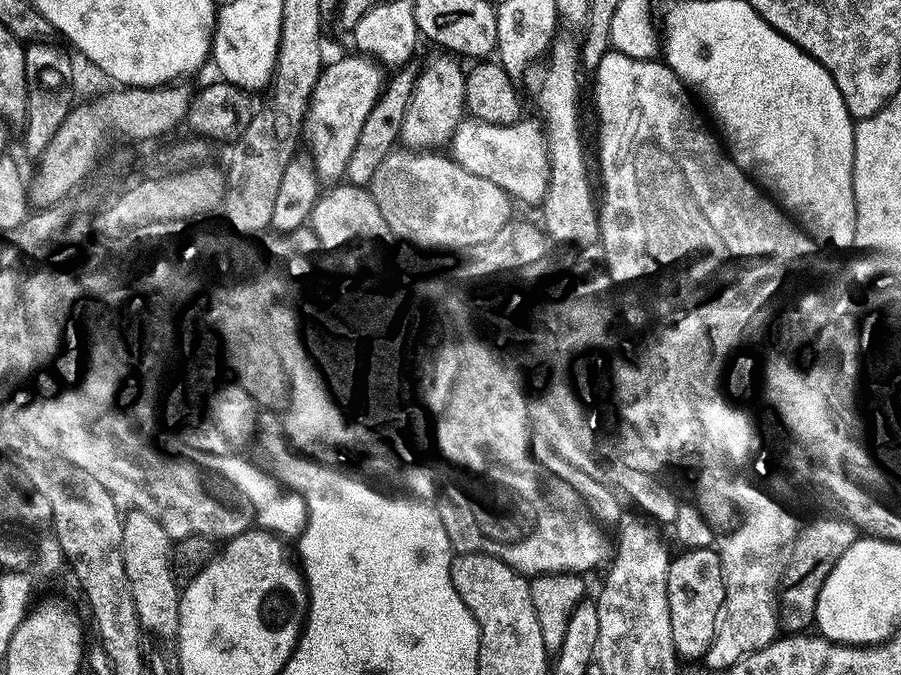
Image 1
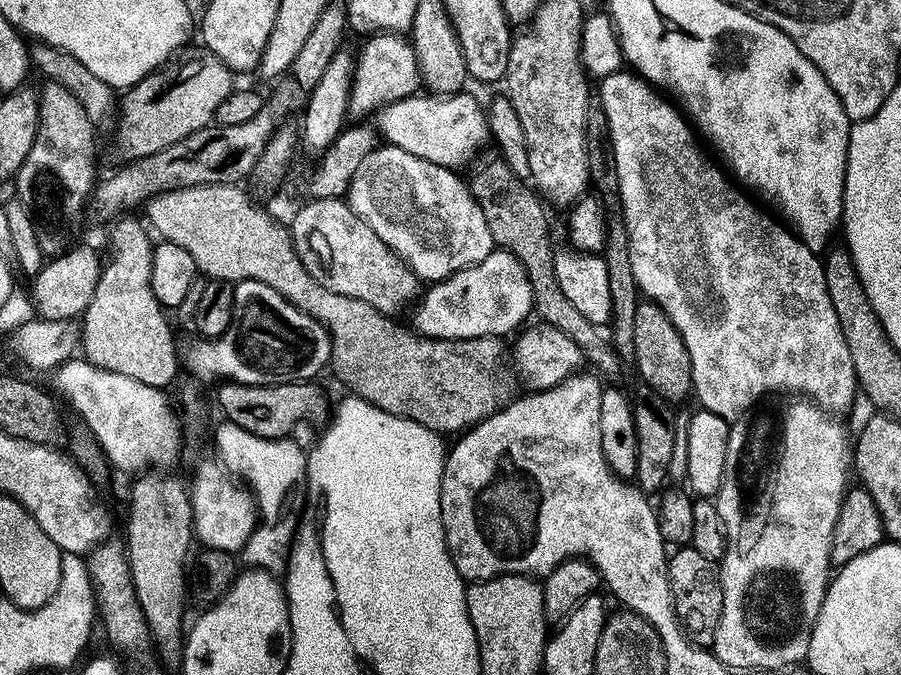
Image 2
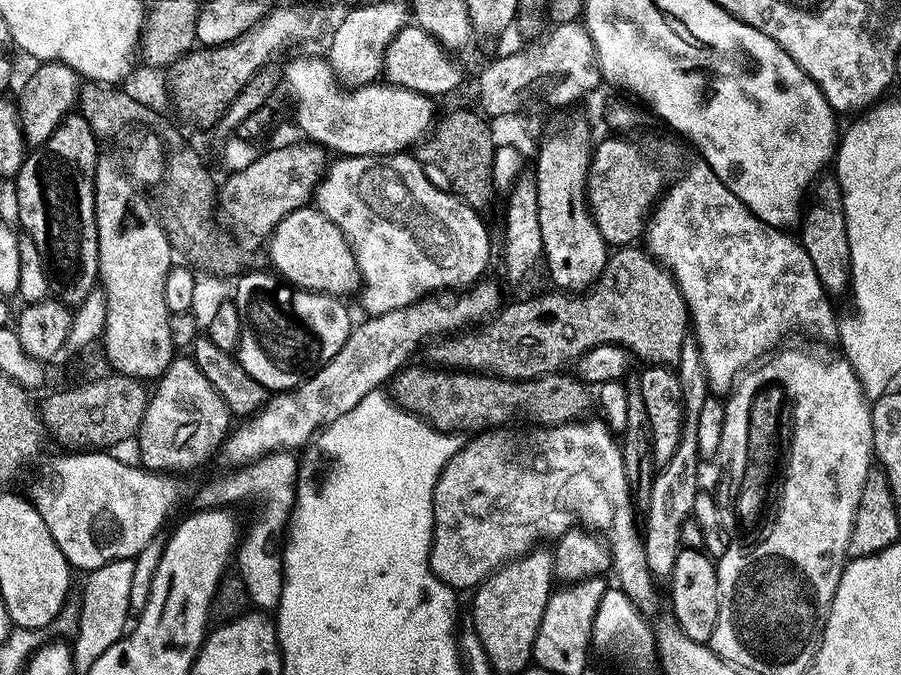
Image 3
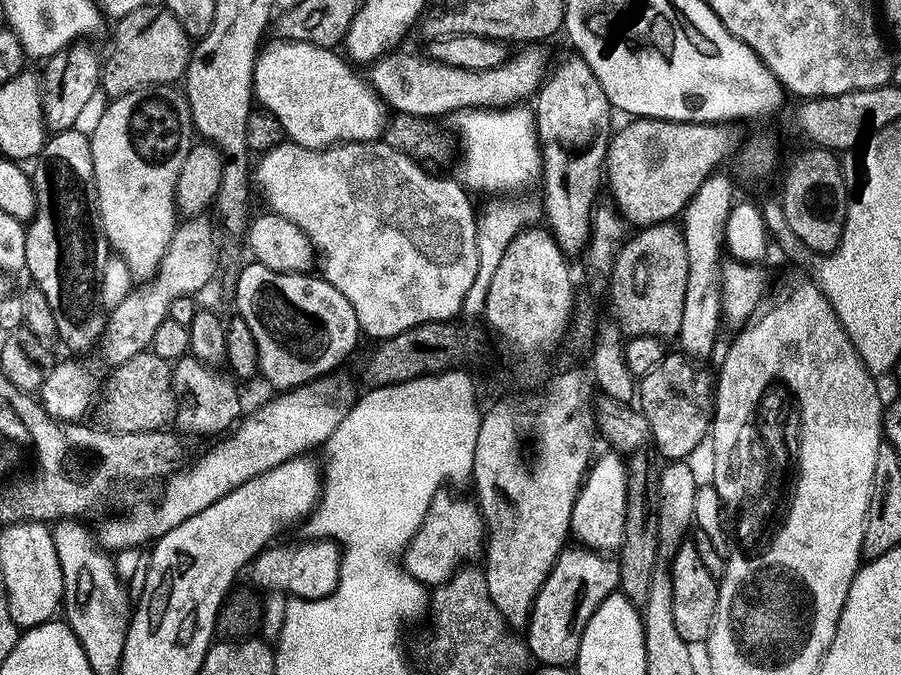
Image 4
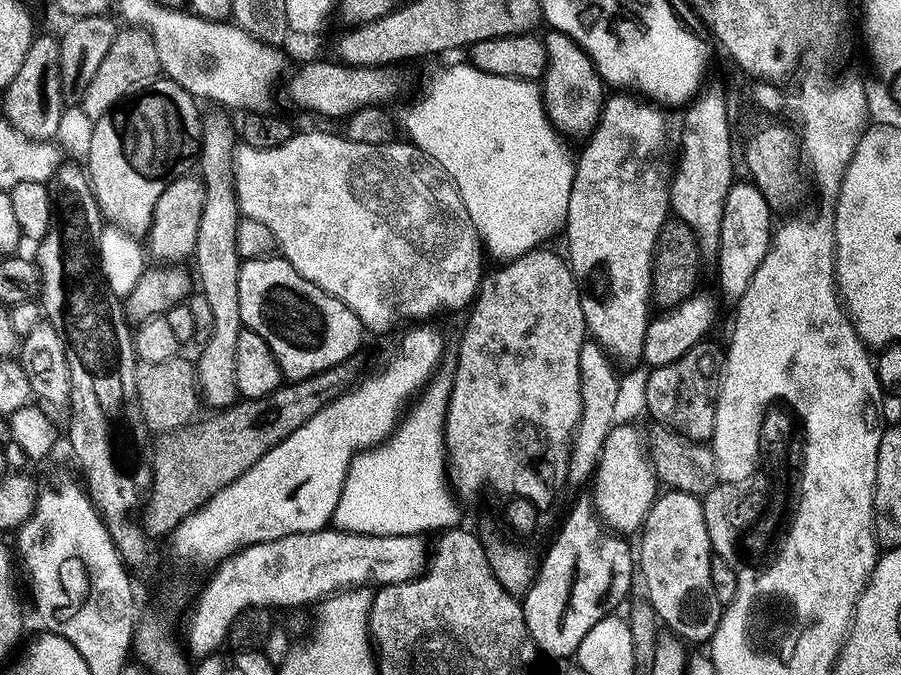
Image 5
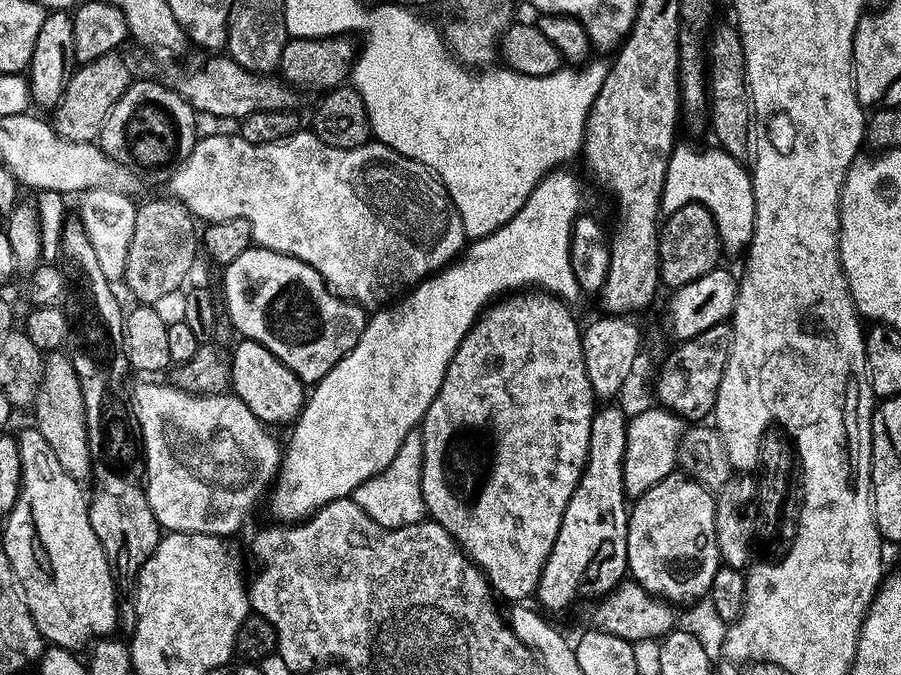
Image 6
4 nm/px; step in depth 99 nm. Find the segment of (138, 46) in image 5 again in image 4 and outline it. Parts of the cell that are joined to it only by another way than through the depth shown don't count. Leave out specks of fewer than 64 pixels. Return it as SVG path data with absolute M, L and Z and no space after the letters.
M147 2L140 9L131 10L115 21L112 53L106 56L102 64L102 88L109 97L115 98L136 88L175 85L183 81L193 45L178 18L168 8L156 4Z

